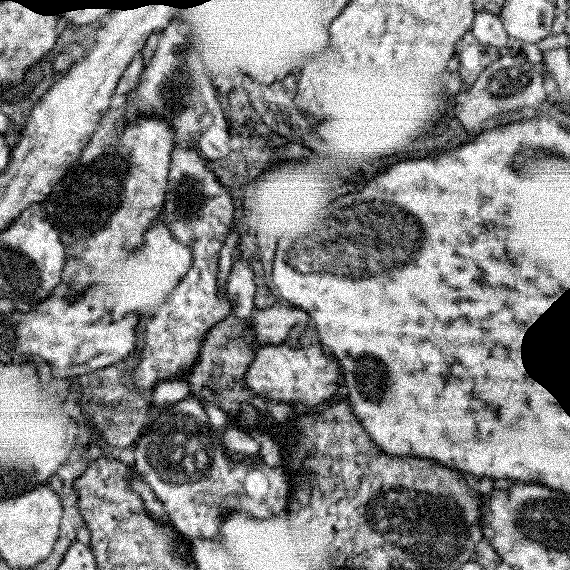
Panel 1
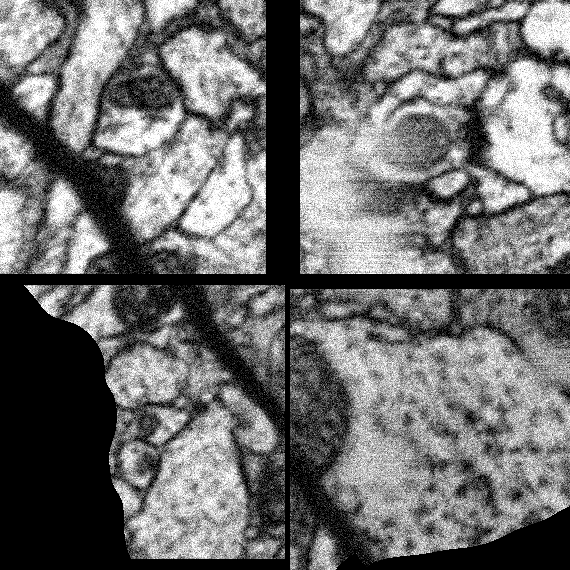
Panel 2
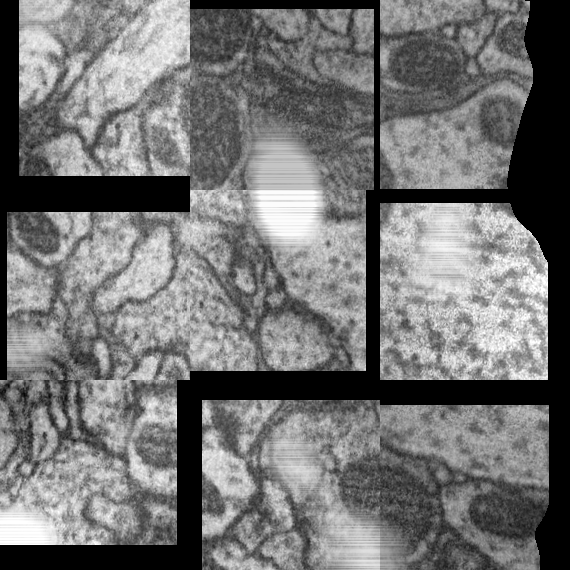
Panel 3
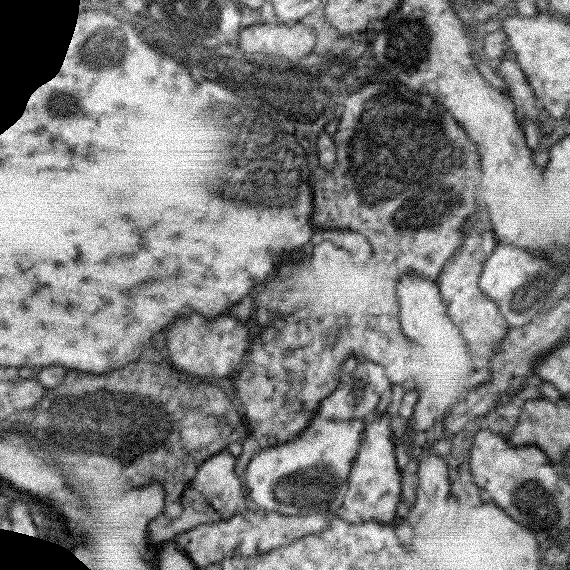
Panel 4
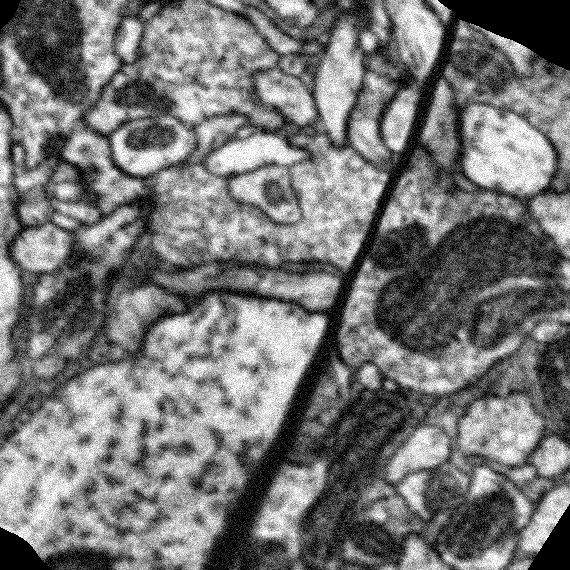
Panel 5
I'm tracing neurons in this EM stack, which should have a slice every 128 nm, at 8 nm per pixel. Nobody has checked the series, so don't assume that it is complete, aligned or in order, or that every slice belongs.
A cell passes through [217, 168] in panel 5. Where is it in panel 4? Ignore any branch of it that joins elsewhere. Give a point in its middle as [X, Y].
[301, 477]

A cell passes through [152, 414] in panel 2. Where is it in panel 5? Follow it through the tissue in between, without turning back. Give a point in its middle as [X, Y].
[434, 495]

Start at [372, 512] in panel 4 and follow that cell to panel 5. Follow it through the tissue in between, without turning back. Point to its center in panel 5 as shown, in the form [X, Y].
[128, 32]

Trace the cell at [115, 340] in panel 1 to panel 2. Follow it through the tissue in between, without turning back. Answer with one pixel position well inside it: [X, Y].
[212, 77]

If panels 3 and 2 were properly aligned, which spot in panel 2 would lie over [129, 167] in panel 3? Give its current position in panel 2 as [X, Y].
[156, 177]

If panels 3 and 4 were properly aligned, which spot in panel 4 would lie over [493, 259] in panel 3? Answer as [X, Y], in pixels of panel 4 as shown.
[54, 166]

